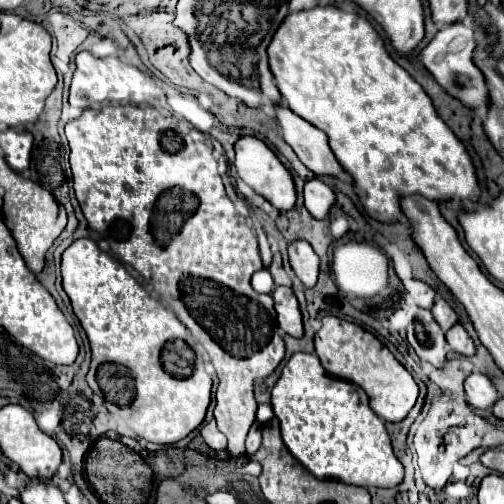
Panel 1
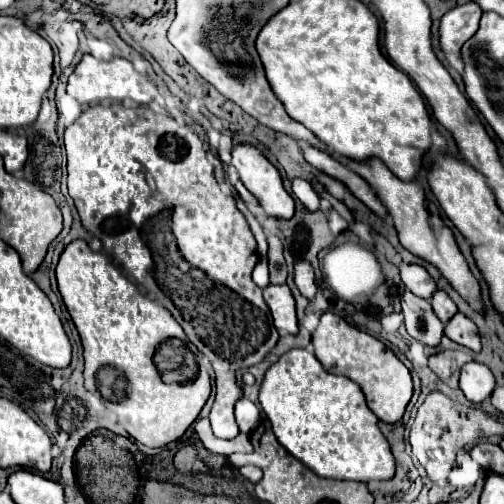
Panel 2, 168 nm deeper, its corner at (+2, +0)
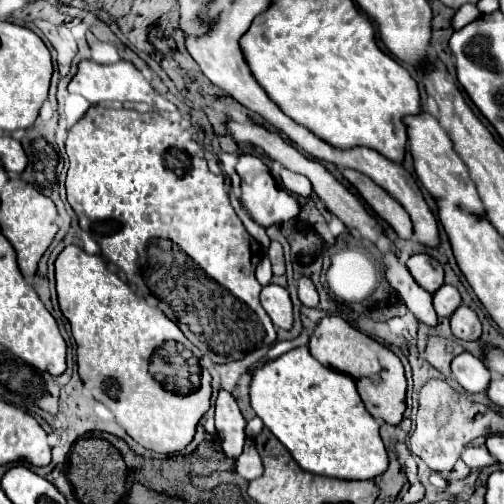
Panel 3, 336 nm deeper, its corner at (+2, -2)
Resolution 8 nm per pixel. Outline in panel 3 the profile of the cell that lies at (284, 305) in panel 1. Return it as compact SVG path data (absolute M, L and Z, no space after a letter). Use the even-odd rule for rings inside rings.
M268 284L262 288L260 304L266 310L266 314L272 318L276 328L292 328L292 300L286 288L278 284Z

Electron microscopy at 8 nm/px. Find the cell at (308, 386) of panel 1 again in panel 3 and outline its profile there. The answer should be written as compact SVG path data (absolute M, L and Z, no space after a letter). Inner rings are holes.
M306 346L292 348L252 372L250 404L306 472L344 480L372 480L388 468L378 422L364 408L352 378L318 364Z

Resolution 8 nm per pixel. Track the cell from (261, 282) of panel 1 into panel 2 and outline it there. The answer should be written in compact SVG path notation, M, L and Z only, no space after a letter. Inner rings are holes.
M260 258L260 260L258 260L258 264L256 264L254 272L252 272L252 280L254 280L254 284L260 286L260 288L266 288L266 286L270 284L270 282L268 282L268 262L266 262L266 258Z

